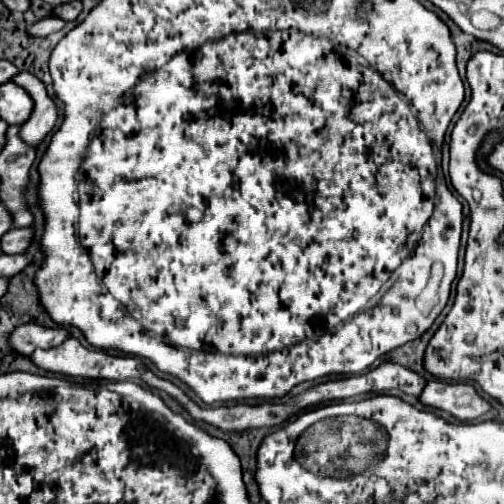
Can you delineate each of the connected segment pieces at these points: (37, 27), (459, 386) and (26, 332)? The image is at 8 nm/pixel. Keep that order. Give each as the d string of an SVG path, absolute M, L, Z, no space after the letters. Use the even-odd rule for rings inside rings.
M42 18L42 20L38 20L36 24L32 24L32 26L28 26L26 28L26 32L30 34L30 36L48 36L48 34L52 34L52 32L56 32L56 30L60 30L60 28L64 28L64 22L60 20L60 18Z
M430 380L418 400L424 406L452 414L462 422L472 422L490 410L490 404L476 394L474 386L464 382Z
M24 324L24 326L18 326L10 332L8 342L16 354L28 356L36 348L46 350L46 348L58 346L60 342L64 342L68 338L70 338L68 332L62 328L44 328L38 324Z

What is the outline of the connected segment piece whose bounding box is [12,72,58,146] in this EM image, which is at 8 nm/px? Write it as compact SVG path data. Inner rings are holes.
M18 72L12 78L12 82L18 84L18 86L22 86L30 94L30 98L34 102L34 110L32 110L30 118L20 126L20 138L28 146L36 146L36 144L40 144L50 134L50 130L56 124L56 118L58 118L56 104L46 94L44 84L34 74L30 74L30 72Z

